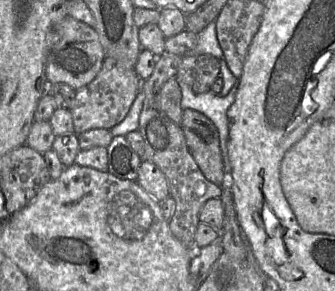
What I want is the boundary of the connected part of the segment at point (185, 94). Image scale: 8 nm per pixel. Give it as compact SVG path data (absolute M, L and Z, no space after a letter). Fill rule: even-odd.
M236 80L231 91L225 97L219 97L210 91L196 94L186 83L177 81L182 92L182 111L186 109L198 111L207 116L215 124L219 133L224 171L228 173L231 173L231 166L227 149L229 135L227 111L235 100L238 81Z

